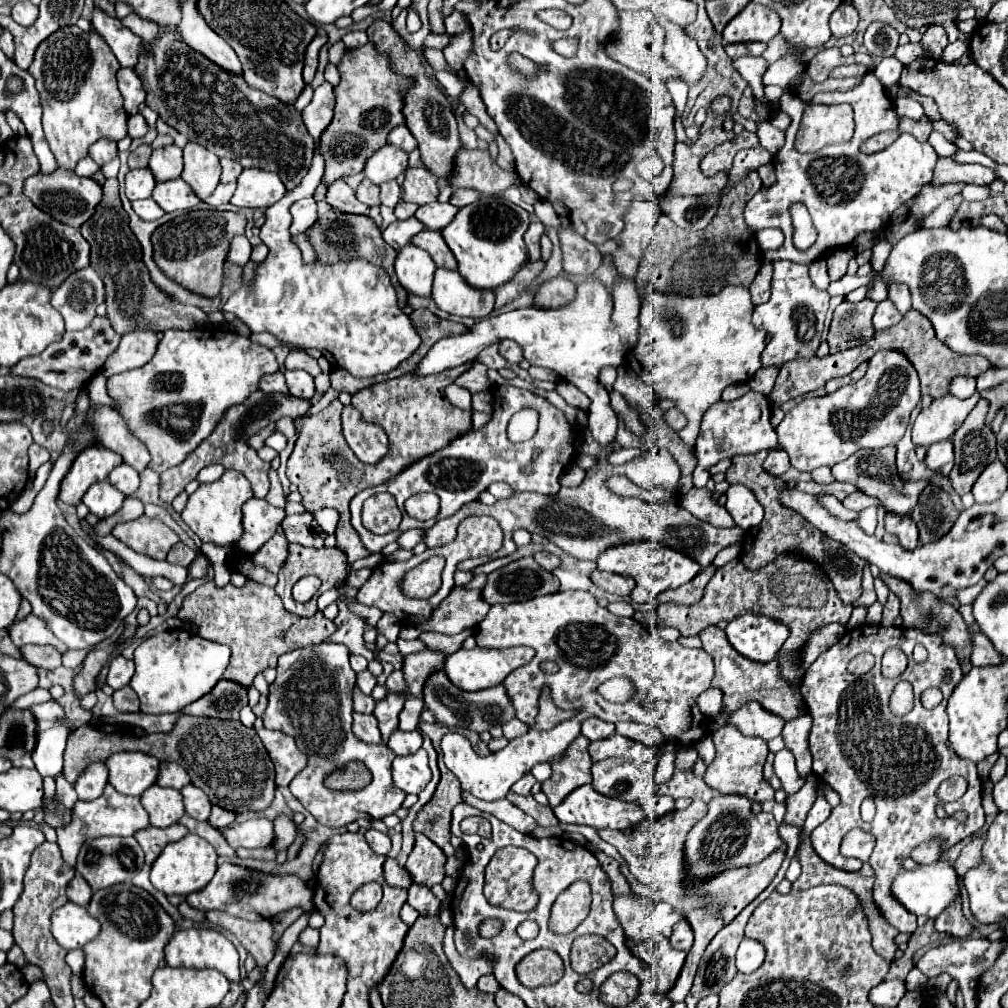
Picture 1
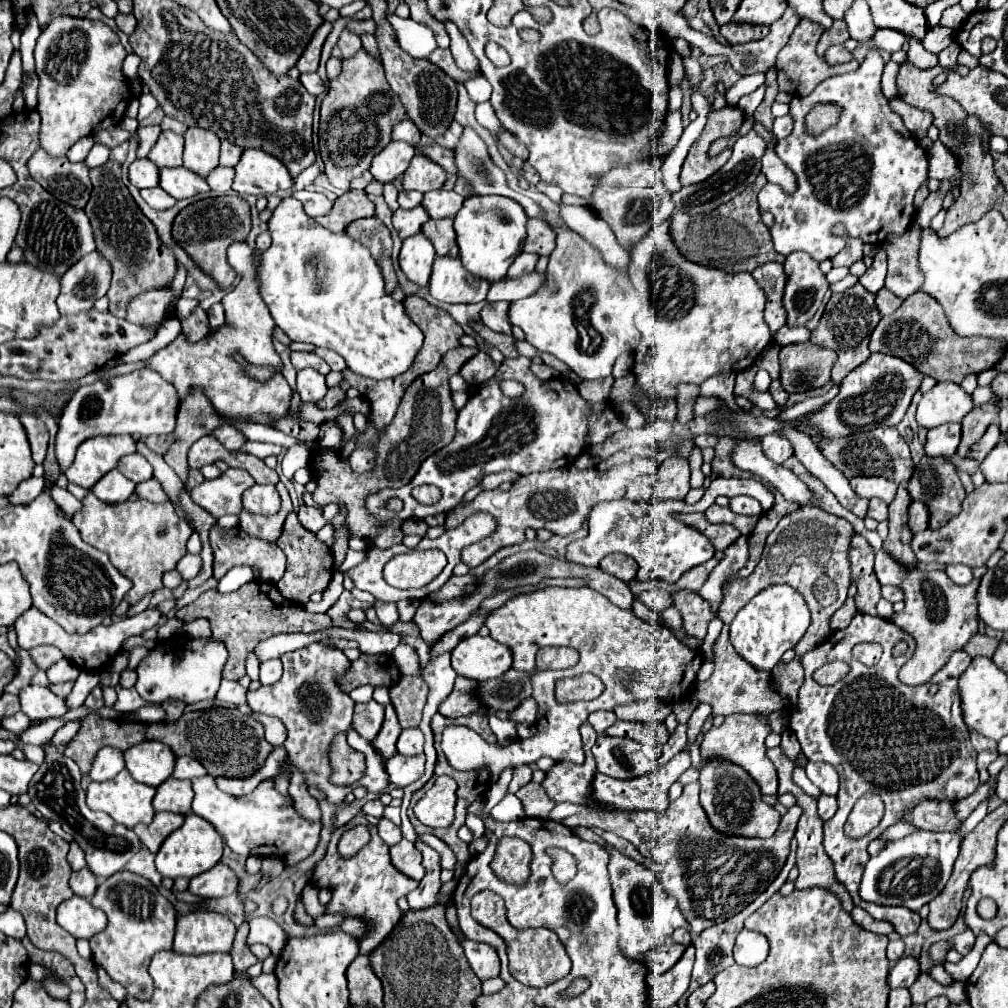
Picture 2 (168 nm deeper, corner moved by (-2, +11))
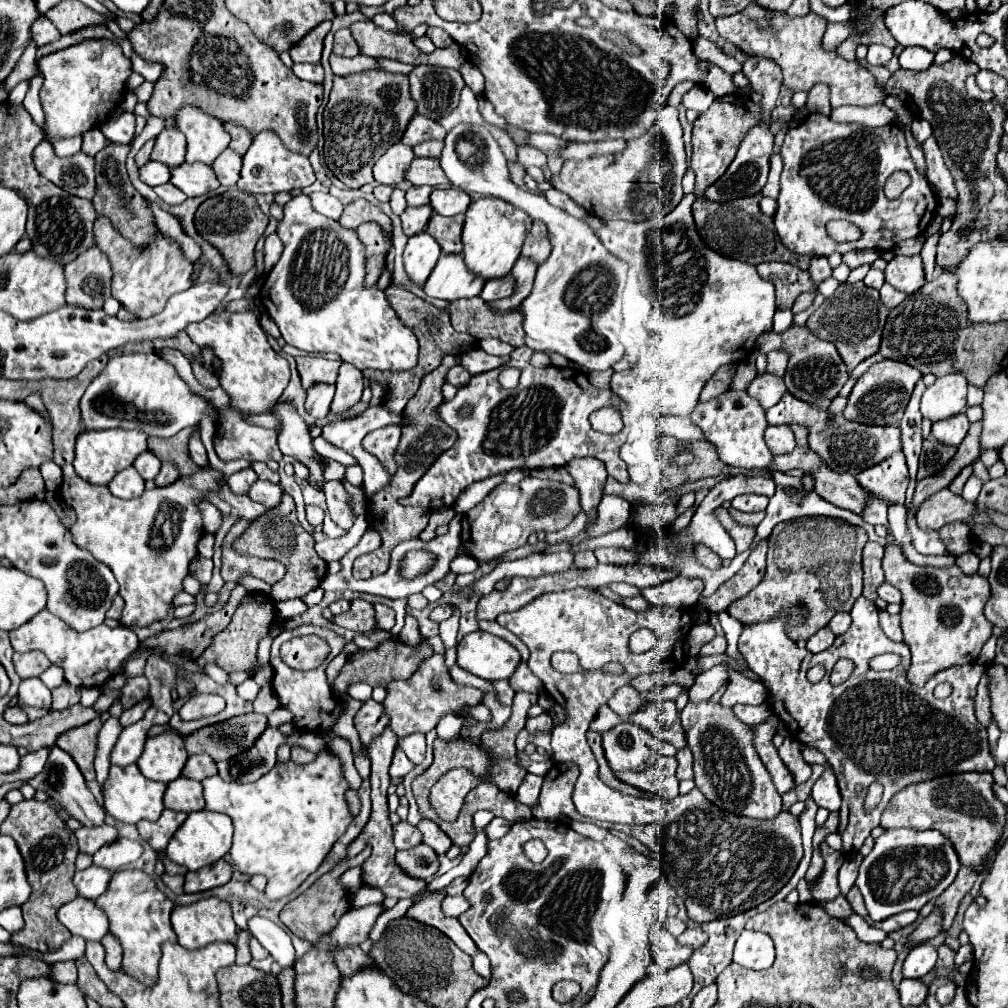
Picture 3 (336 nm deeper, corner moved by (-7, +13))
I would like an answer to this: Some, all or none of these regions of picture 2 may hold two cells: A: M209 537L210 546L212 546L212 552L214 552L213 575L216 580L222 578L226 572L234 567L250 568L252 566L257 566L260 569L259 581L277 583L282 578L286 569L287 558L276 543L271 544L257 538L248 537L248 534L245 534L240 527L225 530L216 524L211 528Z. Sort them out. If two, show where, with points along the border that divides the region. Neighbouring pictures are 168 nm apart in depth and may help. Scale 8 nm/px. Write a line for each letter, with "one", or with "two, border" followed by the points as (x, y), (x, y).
A: one

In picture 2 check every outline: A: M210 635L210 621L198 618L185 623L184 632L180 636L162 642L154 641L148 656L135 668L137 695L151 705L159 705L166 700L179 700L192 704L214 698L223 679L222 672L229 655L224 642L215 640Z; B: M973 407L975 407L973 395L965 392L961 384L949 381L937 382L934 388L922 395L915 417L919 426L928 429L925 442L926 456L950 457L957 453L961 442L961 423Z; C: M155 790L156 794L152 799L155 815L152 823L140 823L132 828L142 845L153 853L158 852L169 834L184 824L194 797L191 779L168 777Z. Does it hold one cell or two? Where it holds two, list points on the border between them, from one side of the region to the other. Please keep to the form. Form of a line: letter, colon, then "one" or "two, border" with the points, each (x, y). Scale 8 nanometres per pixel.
A: two, border (184, 632), (191, 637), (209, 636)
B: two, border (960, 423), (943, 423), (928, 430)
C: two, border (155, 813), (158, 811), (172, 811), (184, 815)

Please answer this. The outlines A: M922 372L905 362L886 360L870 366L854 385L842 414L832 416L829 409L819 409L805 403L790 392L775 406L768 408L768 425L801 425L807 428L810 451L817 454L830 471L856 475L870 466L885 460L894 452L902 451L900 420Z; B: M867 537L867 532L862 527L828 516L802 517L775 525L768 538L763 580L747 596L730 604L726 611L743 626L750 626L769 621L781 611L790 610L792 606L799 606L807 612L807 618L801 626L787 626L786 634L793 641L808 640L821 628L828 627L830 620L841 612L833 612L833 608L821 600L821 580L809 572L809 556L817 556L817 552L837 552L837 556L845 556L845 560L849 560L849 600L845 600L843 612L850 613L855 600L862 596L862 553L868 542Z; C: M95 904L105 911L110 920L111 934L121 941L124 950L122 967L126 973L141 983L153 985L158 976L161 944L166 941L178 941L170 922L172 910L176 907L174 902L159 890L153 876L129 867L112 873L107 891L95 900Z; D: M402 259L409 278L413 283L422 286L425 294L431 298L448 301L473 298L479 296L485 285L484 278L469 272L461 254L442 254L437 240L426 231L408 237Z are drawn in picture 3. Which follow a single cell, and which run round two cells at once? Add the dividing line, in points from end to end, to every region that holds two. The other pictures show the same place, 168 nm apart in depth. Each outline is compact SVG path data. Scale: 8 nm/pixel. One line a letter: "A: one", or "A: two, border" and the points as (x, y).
A: two, border (841, 415), (860, 423), (897, 426)
B: one
C: one
D: two, border (441, 253), (431, 270), (423, 286)

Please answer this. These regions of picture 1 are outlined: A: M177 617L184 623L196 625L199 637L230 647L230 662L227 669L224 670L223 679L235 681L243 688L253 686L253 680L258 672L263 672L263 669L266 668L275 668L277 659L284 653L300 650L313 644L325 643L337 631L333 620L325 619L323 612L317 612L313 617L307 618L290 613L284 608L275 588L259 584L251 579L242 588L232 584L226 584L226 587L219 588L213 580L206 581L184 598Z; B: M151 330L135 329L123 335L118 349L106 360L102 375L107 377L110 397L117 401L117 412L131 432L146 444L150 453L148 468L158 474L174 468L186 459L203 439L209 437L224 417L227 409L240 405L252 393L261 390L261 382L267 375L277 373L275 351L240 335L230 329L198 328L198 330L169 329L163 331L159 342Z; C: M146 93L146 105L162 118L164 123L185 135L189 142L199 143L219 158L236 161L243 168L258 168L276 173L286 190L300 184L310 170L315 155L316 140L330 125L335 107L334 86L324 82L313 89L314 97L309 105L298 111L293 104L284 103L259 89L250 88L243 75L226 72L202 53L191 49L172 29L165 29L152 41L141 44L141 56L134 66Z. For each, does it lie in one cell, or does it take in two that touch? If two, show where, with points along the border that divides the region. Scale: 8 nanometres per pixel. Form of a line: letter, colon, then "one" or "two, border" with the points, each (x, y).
A: one
B: two, border (159, 342), (153, 355), (144, 364), (112, 374), (107, 378)
C: two, border (301, 112), (301, 122), (315, 141)

